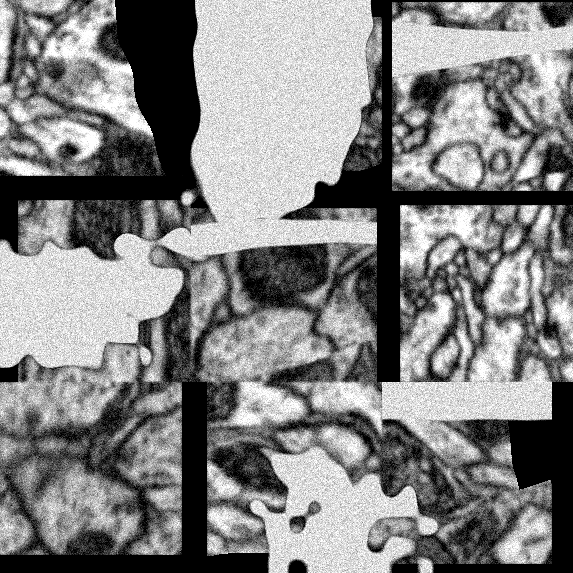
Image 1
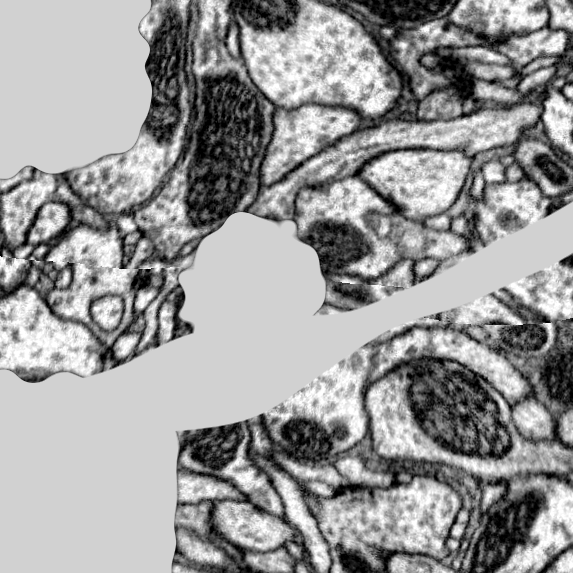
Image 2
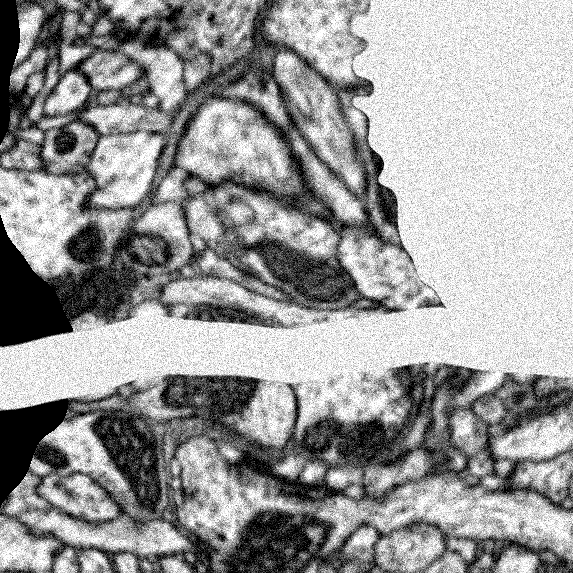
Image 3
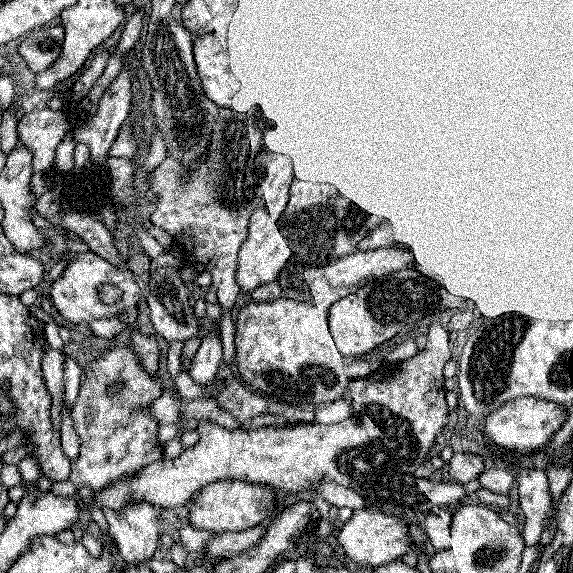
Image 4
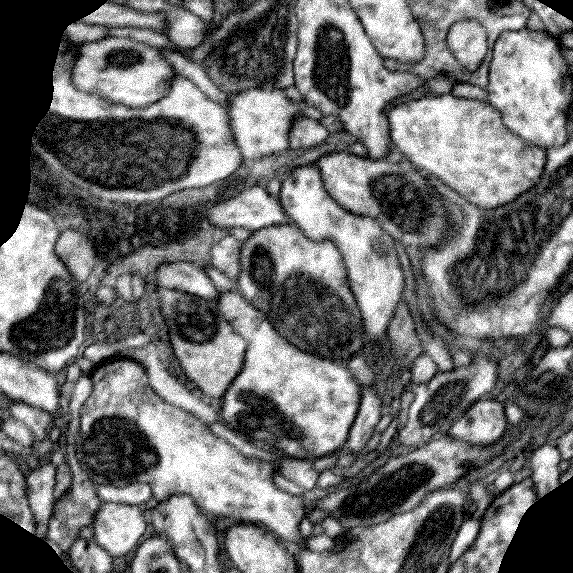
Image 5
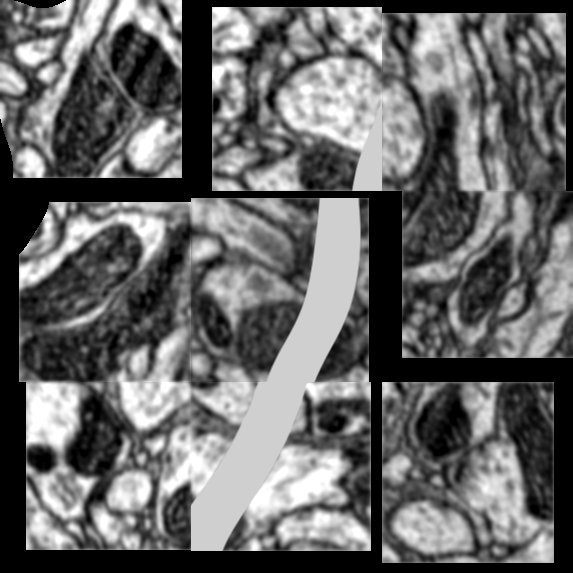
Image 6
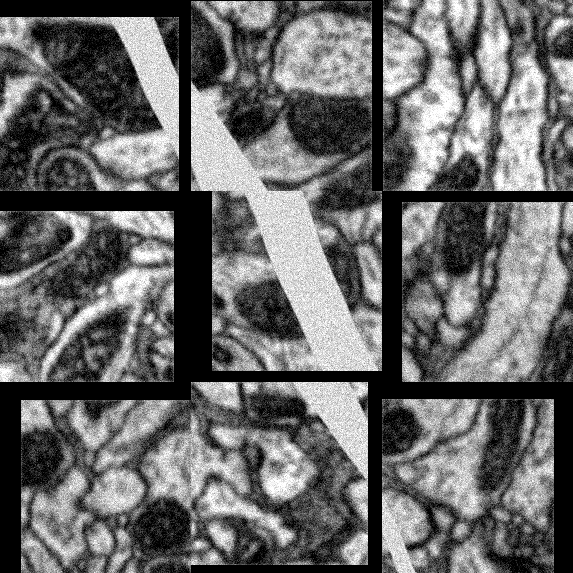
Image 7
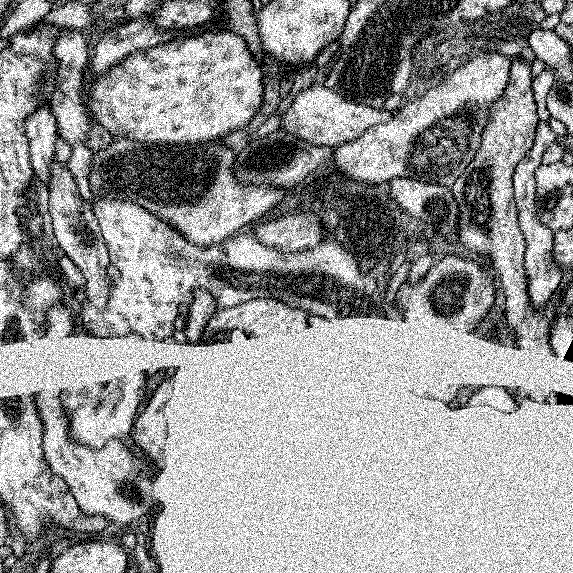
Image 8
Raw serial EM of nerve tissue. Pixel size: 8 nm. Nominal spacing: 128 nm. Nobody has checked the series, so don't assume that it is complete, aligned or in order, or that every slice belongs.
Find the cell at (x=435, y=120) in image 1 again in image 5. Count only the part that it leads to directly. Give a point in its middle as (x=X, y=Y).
(x=481, y=423)

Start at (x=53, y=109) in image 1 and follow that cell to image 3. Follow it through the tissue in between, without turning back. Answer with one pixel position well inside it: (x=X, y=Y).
(x=280, y=249)

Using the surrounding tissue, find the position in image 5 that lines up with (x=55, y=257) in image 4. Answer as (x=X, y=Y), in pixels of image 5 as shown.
(x=519, y=427)

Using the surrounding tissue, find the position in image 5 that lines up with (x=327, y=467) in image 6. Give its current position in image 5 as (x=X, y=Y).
(x=222, y=463)

